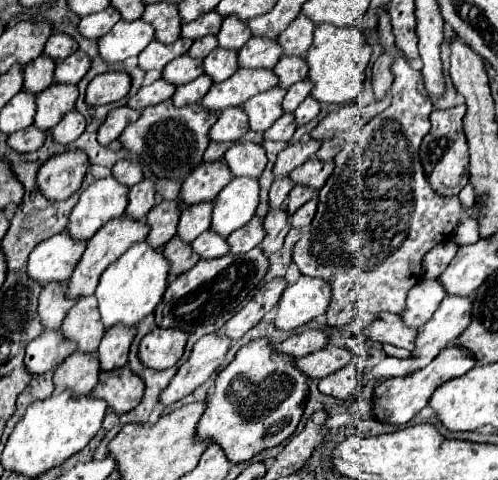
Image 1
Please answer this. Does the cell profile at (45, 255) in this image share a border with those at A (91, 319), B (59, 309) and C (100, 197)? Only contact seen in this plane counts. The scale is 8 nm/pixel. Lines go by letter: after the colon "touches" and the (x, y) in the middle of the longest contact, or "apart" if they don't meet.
A: apart
B: touches (55, 282)
C: touches (73, 240)

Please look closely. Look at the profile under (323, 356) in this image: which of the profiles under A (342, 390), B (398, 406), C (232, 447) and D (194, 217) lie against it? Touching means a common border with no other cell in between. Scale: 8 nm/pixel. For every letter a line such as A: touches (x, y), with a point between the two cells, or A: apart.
A: touches (336, 370)
B: apart
C: touches (301, 369)
D: apart

